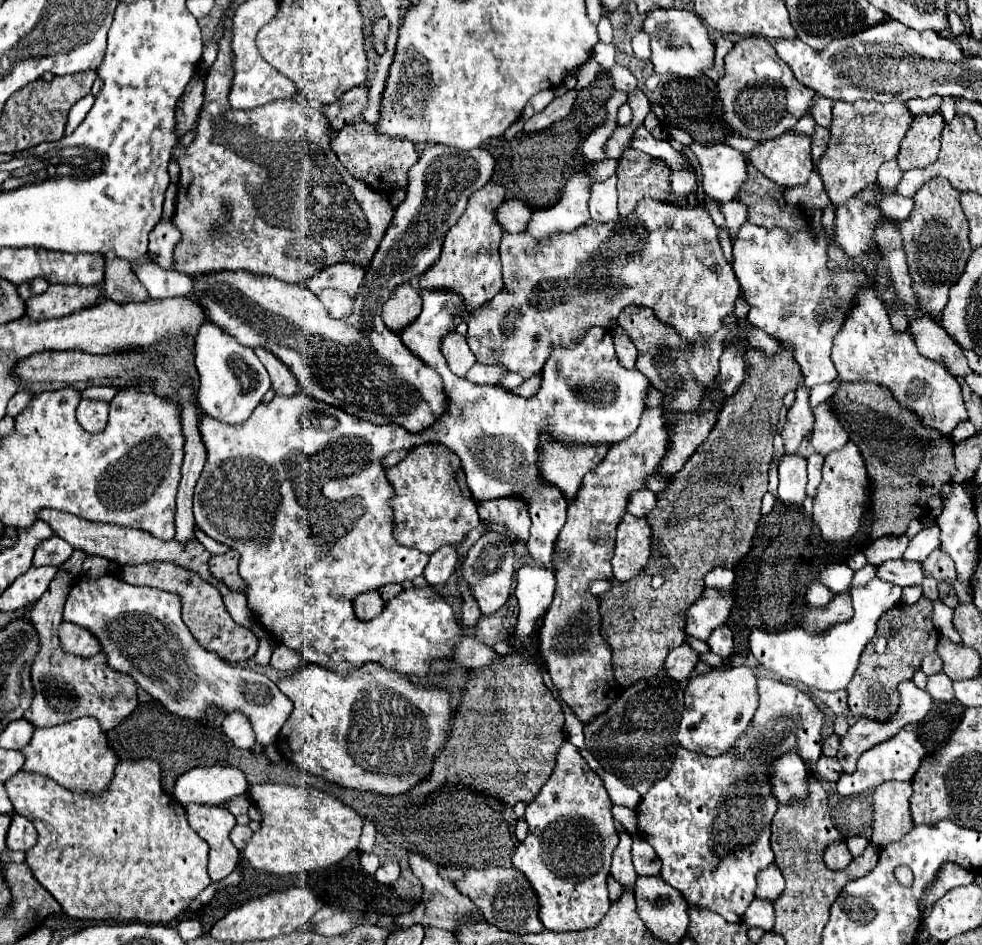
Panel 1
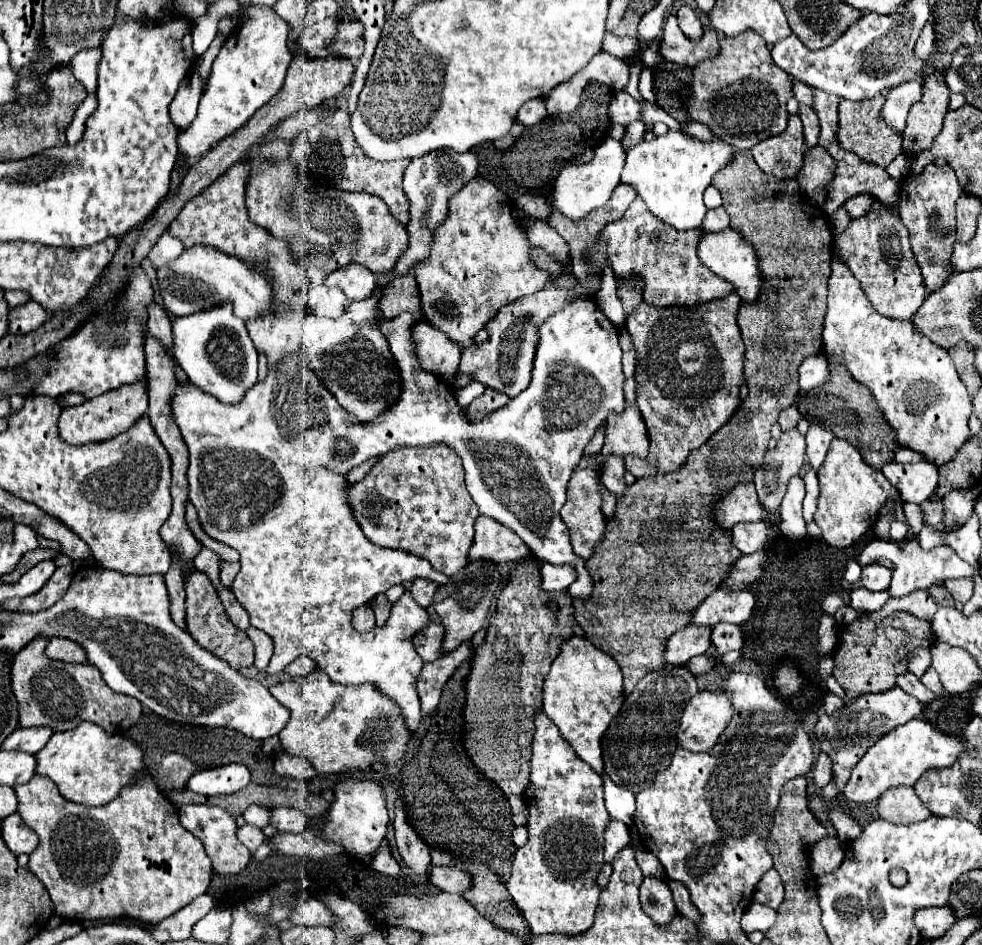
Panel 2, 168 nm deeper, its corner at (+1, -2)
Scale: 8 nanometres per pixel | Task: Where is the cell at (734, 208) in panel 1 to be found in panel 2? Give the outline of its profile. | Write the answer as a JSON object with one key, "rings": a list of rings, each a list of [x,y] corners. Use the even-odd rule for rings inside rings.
{"rings":[[[722,206],[708,210],[708,214],[702,222],[704,232],[720,232],[720,230],[726,230],[728,226],[730,226],[730,216],[726,214],[726,210],[722,210]]]}

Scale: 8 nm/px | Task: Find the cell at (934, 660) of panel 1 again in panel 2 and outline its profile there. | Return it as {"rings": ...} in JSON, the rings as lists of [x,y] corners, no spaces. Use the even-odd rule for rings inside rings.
{"rings":[[[916,650],[916,652],[912,652],[910,654],[910,658],[908,658],[908,666],[910,666],[910,672],[914,672],[918,678],[930,668],[930,664],[932,664],[932,658],[930,658],[930,652],[928,650]]]}

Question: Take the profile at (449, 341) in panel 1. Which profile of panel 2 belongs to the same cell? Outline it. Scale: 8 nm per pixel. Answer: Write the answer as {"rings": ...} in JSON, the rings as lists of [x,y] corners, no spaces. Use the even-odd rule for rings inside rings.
{"rings":[[[426,320],[418,322],[412,332],[416,340],[416,354],[422,368],[438,374],[440,378],[454,378],[462,354],[460,346],[450,342],[446,334],[430,326]]]}

